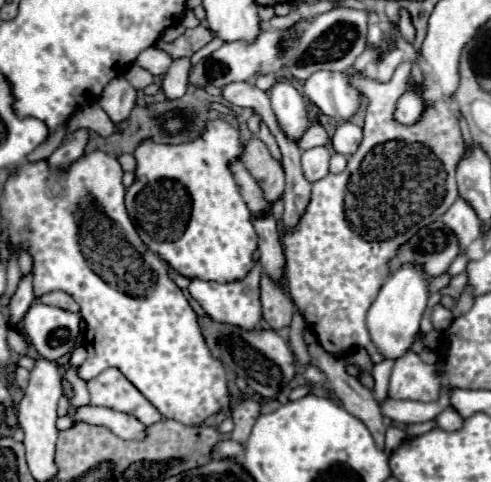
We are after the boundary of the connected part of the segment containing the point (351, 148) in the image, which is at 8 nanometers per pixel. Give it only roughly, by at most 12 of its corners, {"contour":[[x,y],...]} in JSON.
{"contour":[[352,122],[338,126],[332,148],[344,156],[354,154],[362,142],[362,128]]}

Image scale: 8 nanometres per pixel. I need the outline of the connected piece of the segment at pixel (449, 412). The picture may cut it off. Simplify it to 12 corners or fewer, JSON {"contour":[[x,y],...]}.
{"contour":[[452,406],[434,418],[438,428],[454,432],[464,420]]}

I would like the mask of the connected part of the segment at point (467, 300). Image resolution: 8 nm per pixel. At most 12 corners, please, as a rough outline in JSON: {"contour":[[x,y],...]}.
{"contour":[[464,290],[454,308],[454,316],[462,316],[472,308],[472,290]]}

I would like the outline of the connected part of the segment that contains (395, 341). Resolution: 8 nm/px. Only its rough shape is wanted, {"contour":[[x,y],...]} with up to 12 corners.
{"contour":[[420,266],[386,278],[366,316],[386,360],[418,338],[428,304]]}

